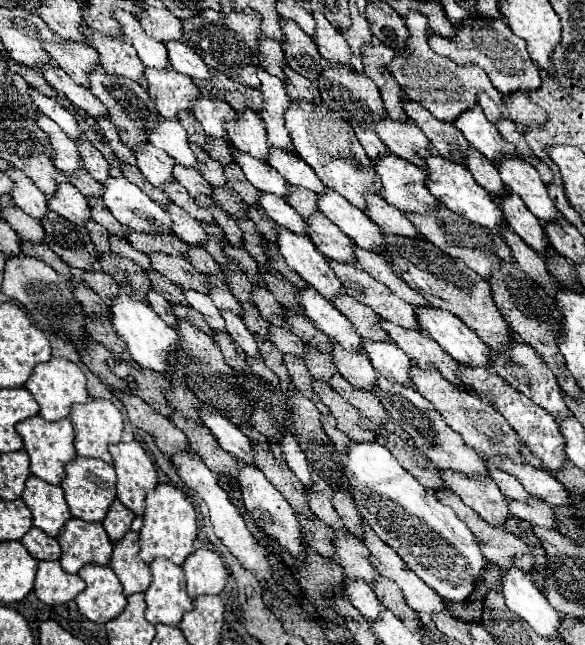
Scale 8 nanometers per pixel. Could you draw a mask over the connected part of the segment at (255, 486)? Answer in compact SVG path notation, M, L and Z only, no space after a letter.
M238 465L240 467L240 489L242 489L242 499L244 499L244 505L248 509L248 513L252 515L252 519L256 521L256 525L260 525L260 529L274 537L282 547L286 547L292 555L298 555L302 557L302 533L300 533L300 527L298 527L298 519L296 519L296 513L294 509L288 505L288 501L284 497L280 497L278 489L272 487L272 483L264 477L264 473L254 467L254 465Z

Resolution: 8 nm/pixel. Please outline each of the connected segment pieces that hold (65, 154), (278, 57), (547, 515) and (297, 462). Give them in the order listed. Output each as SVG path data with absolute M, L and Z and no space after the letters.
M36 113L36 123L38 127L48 135L50 145L54 149L52 161L56 165L56 169L64 171L64 173L72 173L74 169L78 169L82 165L78 153L76 153L76 145L70 137L66 137L66 133L62 133L62 129L58 129L58 125L54 125L54 121L50 121L44 113Z
M258 37L258 47L260 47L260 51L262 51L262 53L260 53L260 65L262 65L268 73L272 73L272 75L284 79L284 73L282 73L284 53L282 53L280 43L278 43L276 39Z
M528 497L526 501L516 501L508 499L508 509L514 517L528 521L530 525L540 525L540 527L556 527L554 511L548 503L544 503L538 497Z
M284 433L282 441L282 453L284 453L284 459L288 463L288 467L294 471L294 475L304 483L304 485L310 485L312 483L312 475L308 471L308 465L306 465L306 455L302 453L298 441L292 437L292 433Z

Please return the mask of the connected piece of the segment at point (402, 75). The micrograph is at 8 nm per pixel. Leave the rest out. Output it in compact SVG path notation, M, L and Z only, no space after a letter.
M410 11L404 17L404 23L406 23L406 27L410 31L408 41L406 41L406 49L404 51L396 51L394 59L388 63L388 69L394 75L394 79L398 81L398 85L402 87L406 97L410 97L412 101L420 103L436 119L448 121L448 123L452 123L454 117L458 117L458 113L470 109L470 105L476 103L476 97L478 97L480 91L486 93L496 103L502 103L502 95L494 89L494 85L490 83L490 79L484 73L484 69L480 69L478 65L470 65L470 63L458 65L452 59L434 53L426 45L428 25L426 25L426 17L422 17L422 13Z

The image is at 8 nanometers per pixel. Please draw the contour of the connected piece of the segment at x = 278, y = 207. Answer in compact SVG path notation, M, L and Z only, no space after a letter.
M258 191L258 205L268 213L270 219L274 219L274 223L306 235L306 221L302 219L300 213L296 213L290 205L286 205L282 197L266 191Z

